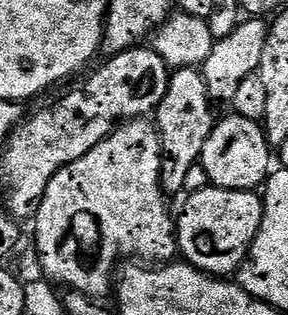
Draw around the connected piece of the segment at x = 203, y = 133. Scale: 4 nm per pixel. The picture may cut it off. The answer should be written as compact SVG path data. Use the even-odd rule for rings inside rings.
M196 68L178 69L170 76L167 93L155 110L157 133L161 136L161 187L166 194L179 192L188 183L193 165L195 169L200 162L203 143L207 143L215 124L212 107L205 92L205 78Z

